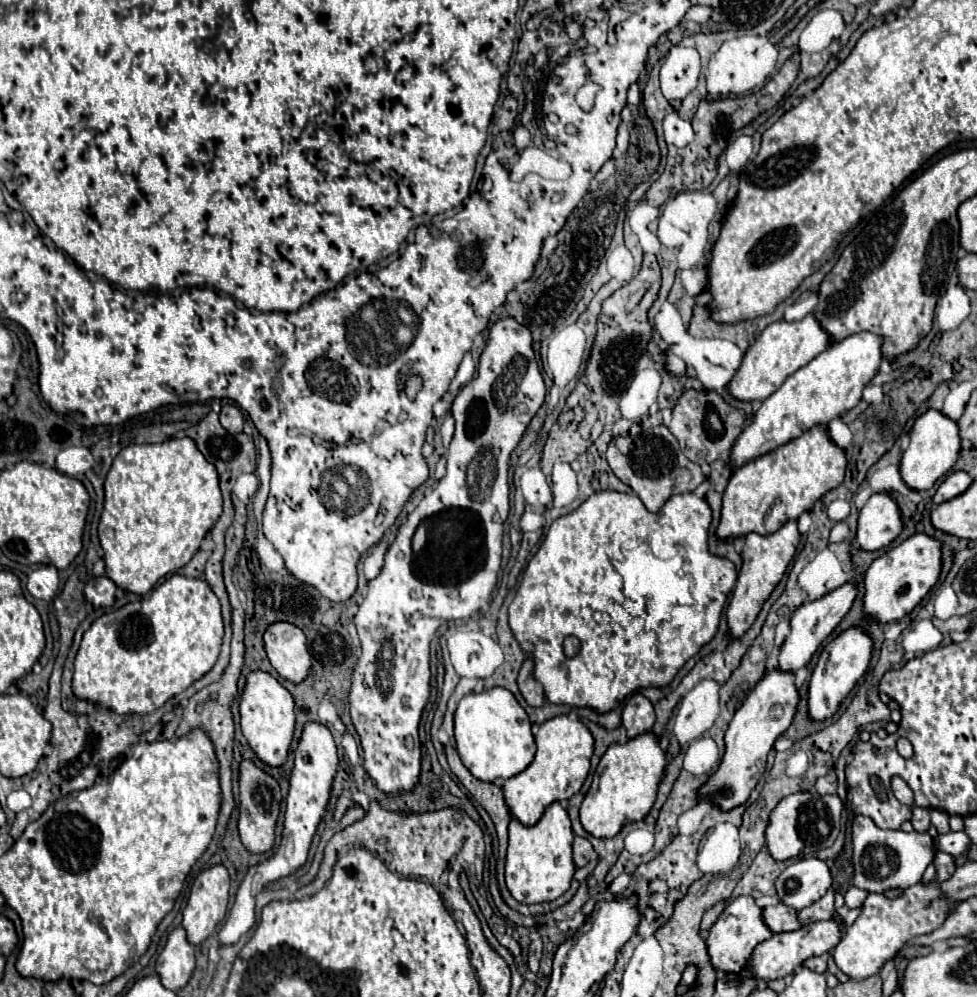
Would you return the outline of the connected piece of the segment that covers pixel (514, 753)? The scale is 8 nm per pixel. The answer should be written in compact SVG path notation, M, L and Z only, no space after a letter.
M491 687L481 693L469 693L465 695L455 711L455 741L457 741L457 751L461 755L463 765L481 781L489 783L503 783L509 777L521 773L527 769L527 765L535 757L535 737L531 733L531 721L525 709L519 705L515 695L503 687Z

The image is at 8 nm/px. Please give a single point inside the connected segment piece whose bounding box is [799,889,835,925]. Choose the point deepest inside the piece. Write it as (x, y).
(823, 909)

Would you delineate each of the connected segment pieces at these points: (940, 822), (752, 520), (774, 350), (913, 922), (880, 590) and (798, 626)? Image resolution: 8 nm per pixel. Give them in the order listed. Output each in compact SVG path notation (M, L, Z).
M931 809L929 813L931 813L931 823L935 825L937 833L949 833L949 831L951 831L951 829L949 829L949 815L947 815L945 811L941 811L941 809Z
M823 425L811 427L801 437L759 455L755 461L749 461L731 475L723 495L717 535L725 539L741 537L751 531L759 535L777 531L785 521L797 519L803 511L811 509L821 495L835 489L843 481L845 467L845 451L831 441L827 429Z
M813 313L805 315L801 321L775 321L767 325L765 331L747 349L737 375L731 379L731 395L739 401L765 401L773 391L777 391L783 385L783 381L791 373L795 373L821 351L825 351L829 343L831 335L819 325L819 321L815 321Z
M937 851L933 865L937 869L937 879L931 883L919 881L919 885L907 887L895 899L879 893L867 895L861 907L861 915L855 919L851 927L845 929L839 945L833 951L833 959L845 975L849 975L855 981L863 981L879 973L885 961L893 959L897 951L905 945L905 941L911 941L913 937L919 937L919 935L933 933L945 923L949 913L957 909L957 901L947 901L947 897L943 897L943 891L941 891L941 883L947 881L947 877L951 877L951 873L955 873L957 869L955 857L949 853Z
M917 533L903 541L901 545L889 549L885 555L877 557L865 571L865 593L863 593L863 613L879 623L899 621L913 611L929 589L937 583L941 573L941 545L933 537Z
M845 583L843 587L831 591L829 595L825 595L825 597L821 597L817 601L811 601L811 603L801 605L793 613L793 617L791 617L791 631L785 637L783 645L781 645L779 669L783 669L785 673L797 673L801 667L805 667L811 661L813 653L821 647L821 643L831 635L831 631L839 625L839 621L851 609L851 603L853 603L855 595L857 595L855 585L853 583Z

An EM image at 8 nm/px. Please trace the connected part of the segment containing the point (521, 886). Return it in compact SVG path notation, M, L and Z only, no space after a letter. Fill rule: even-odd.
M553 801L543 817L527 827L511 817L509 823L509 849L505 861L505 881L511 895L521 903L543 903L561 897L573 879L575 863L571 857L573 829L563 803Z

